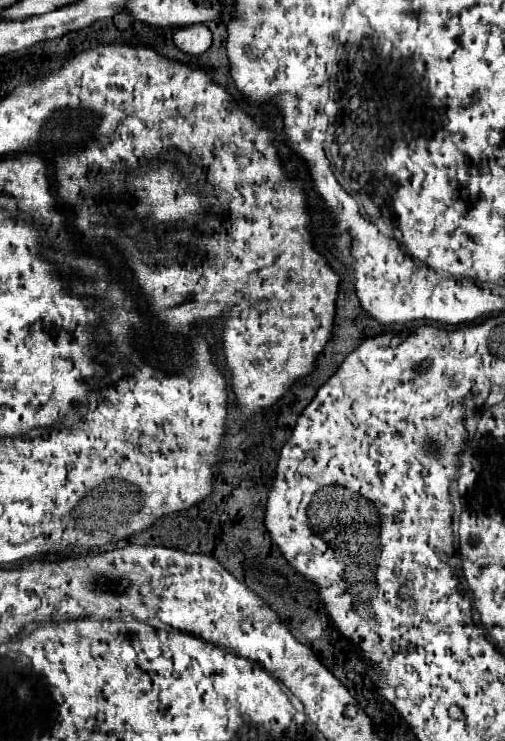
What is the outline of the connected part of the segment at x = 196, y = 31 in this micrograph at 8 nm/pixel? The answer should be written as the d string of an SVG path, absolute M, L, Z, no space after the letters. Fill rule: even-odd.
M185 25L173 35L173 43L187 55L201 55L211 47L211 31L207 25Z

